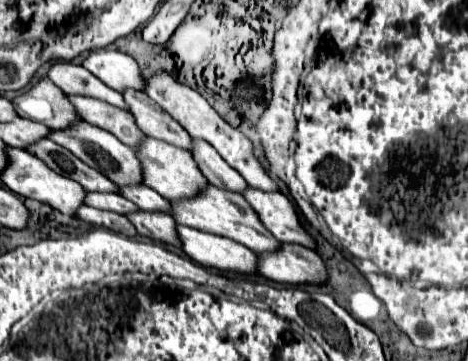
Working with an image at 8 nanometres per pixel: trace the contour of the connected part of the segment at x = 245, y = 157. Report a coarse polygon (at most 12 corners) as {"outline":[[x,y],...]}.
{"outline":[[169,73],[147,93],[261,191],[279,191],[251,143]]}

